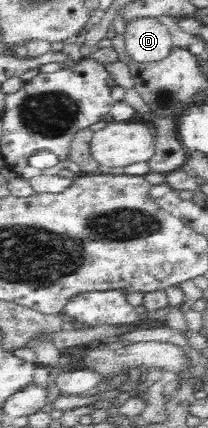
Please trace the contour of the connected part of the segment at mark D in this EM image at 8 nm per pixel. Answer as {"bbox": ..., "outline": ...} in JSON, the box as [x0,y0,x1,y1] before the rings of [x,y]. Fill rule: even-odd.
{"bbox":[124,18,174,64],"outline":[[[157,18],[129,23],[124,37],[127,55],[132,62],[154,64],[167,59],[173,53],[174,47],[169,29]]]}

